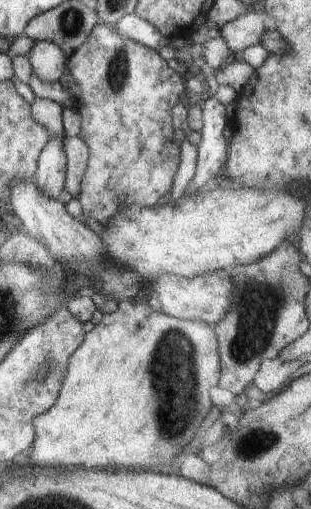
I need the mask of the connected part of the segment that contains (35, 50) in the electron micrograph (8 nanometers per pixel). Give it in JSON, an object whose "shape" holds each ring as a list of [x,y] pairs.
{"shape":[[[35,40],[27,58],[32,67],[32,74],[41,78],[43,82],[53,84],[57,80],[63,80],[68,57],[55,42]]]}

